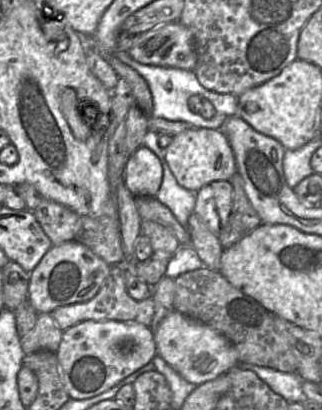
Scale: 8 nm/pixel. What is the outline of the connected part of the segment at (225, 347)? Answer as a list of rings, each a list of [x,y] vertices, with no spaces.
[[[176,310],[154,329],[154,339],[157,354],[182,378],[196,386],[214,380],[234,366],[239,366],[237,351],[226,337],[212,327]]]

